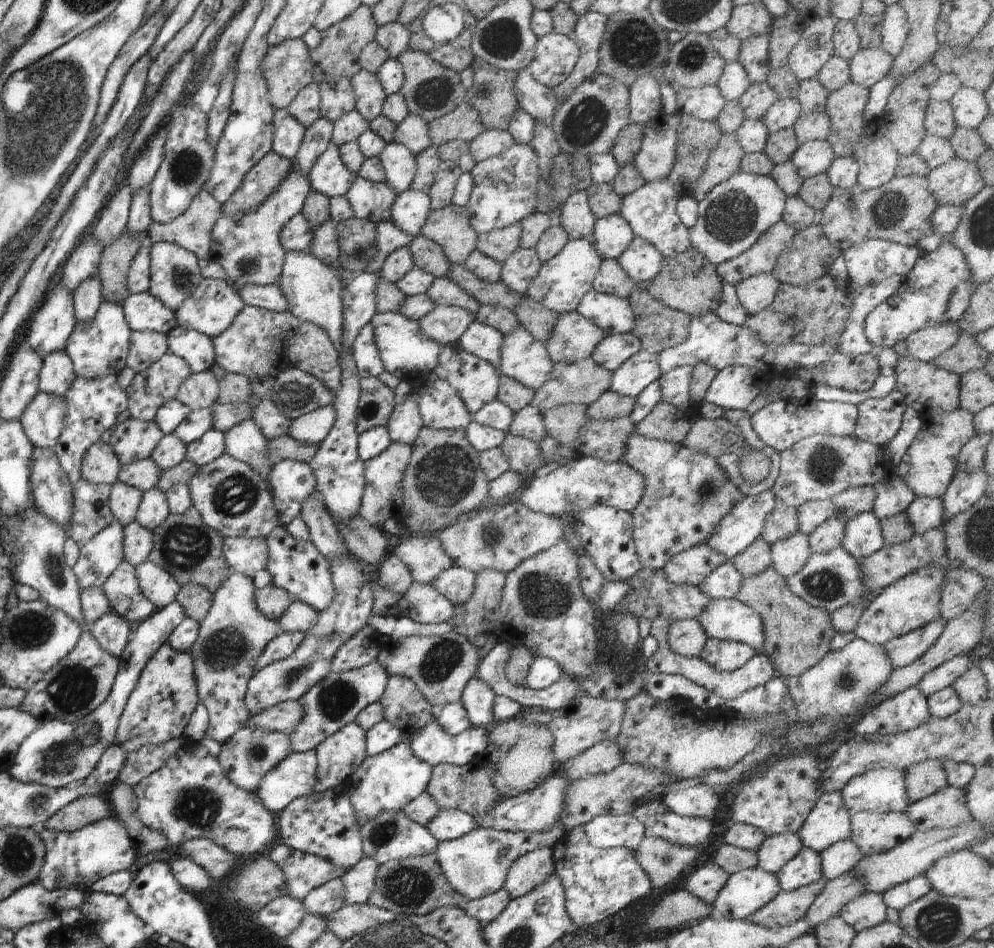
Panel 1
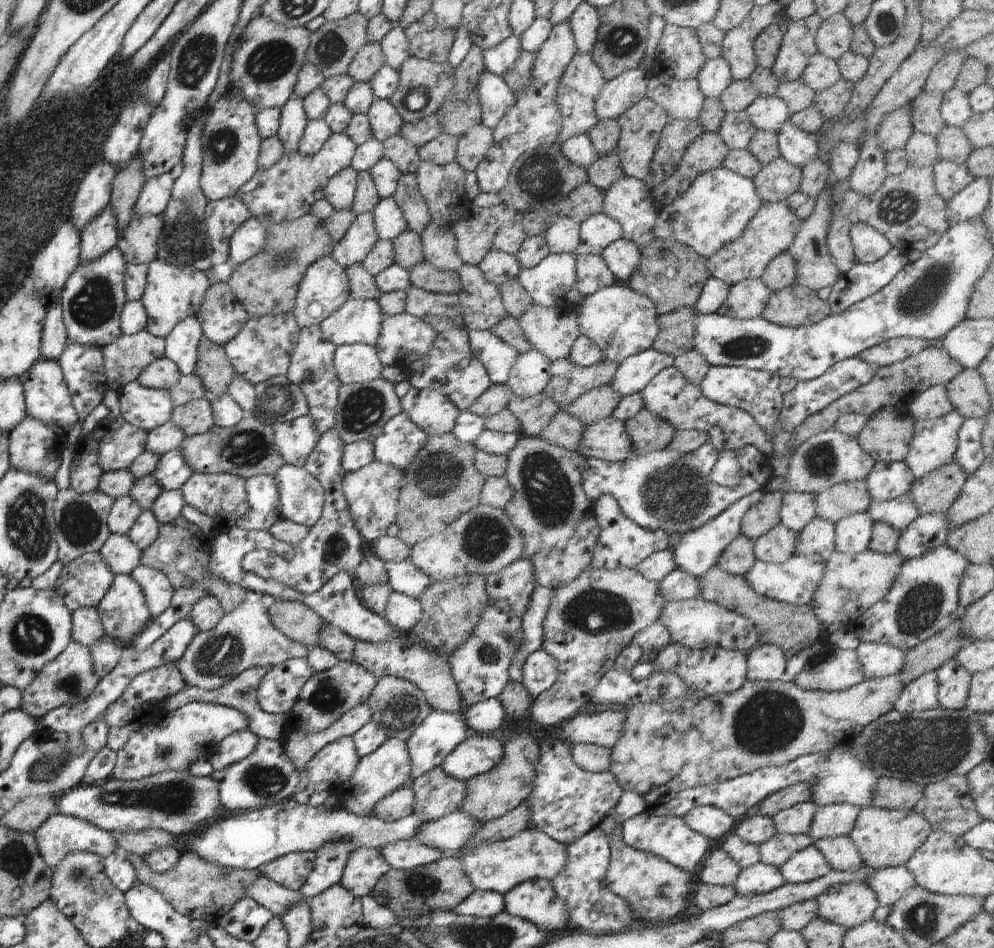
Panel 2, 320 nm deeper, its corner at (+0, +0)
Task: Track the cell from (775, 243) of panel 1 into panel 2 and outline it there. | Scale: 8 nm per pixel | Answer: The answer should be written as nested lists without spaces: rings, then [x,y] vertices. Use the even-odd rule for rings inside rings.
[[[766,201],[749,220],[737,239],[723,244],[707,258],[709,273],[729,286],[749,278],[760,279],[768,263],[779,254],[787,252],[800,228],[801,221],[786,203]]]

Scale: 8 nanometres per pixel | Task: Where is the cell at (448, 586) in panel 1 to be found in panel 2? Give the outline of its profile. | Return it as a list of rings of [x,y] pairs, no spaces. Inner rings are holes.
[[[408,559],[400,562],[388,561],[385,563],[388,583],[397,593],[402,593],[415,599],[432,583],[419,568],[416,568]]]

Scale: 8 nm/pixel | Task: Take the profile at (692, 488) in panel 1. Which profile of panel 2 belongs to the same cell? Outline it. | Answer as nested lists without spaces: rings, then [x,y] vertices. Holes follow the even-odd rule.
[[[610,416],[587,425],[577,452],[585,459],[598,458],[616,462],[633,455],[633,445],[625,431],[625,424]]]

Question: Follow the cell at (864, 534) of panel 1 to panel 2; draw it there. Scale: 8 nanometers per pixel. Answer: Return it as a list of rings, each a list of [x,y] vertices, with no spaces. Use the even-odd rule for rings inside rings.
[[[856,513],[835,523],[835,550],[856,554],[869,548],[874,522],[866,513]]]

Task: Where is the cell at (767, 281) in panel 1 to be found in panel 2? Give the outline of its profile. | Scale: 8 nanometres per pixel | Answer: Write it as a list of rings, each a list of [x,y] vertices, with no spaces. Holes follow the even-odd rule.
[[[749,278],[729,287],[729,293],[717,312],[735,319],[760,317],[771,290],[760,280]]]

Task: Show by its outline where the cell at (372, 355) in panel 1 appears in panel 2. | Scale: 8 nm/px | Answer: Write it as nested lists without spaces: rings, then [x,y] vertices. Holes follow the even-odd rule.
[[[338,345],[333,363],[338,380],[344,385],[367,383],[380,377],[383,364],[372,345]]]

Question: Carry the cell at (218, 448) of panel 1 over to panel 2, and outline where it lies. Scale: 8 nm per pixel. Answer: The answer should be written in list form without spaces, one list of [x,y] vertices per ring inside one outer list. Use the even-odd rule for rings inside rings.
[[[174,449],[159,458],[152,475],[162,491],[173,491],[181,489],[192,473],[192,469],[185,463],[180,450]]]

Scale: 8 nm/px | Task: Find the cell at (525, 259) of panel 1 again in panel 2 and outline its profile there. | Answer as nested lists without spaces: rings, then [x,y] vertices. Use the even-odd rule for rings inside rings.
[[[494,248],[490,249],[477,265],[482,271],[482,276],[495,285],[518,277],[522,269],[515,255],[509,255]]]

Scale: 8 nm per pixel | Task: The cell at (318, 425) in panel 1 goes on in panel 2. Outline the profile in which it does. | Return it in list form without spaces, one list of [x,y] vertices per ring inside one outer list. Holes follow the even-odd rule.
[[[306,414],[291,421],[275,423],[273,427],[276,450],[285,464],[304,467],[305,460],[321,437],[312,417]]]

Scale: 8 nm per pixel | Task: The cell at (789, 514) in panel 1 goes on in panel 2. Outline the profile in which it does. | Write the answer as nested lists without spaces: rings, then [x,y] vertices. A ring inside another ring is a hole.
[[[764,490],[763,497],[758,504],[753,504],[748,512],[744,513],[741,534],[750,540],[756,541],[780,524],[779,510],[782,504],[783,494],[778,491],[767,492]]]

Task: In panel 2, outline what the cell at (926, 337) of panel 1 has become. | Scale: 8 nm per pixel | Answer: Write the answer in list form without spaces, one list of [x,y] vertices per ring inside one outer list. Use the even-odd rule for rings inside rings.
[[[900,337],[882,341],[880,344],[863,350],[857,357],[871,365],[883,367],[904,360],[907,356],[919,353],[932,342],[910,337]]]

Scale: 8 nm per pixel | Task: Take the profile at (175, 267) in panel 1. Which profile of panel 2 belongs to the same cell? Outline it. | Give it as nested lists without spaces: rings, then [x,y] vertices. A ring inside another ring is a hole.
[[[154,259],[147,265],[149,268],[147,283],[140,299],[148,315],[145,330],[155,337],[165,338],[181,320],[192,315],[196,316],[211,284],[205,272],[191,266],[175,267],[158,259]]]

